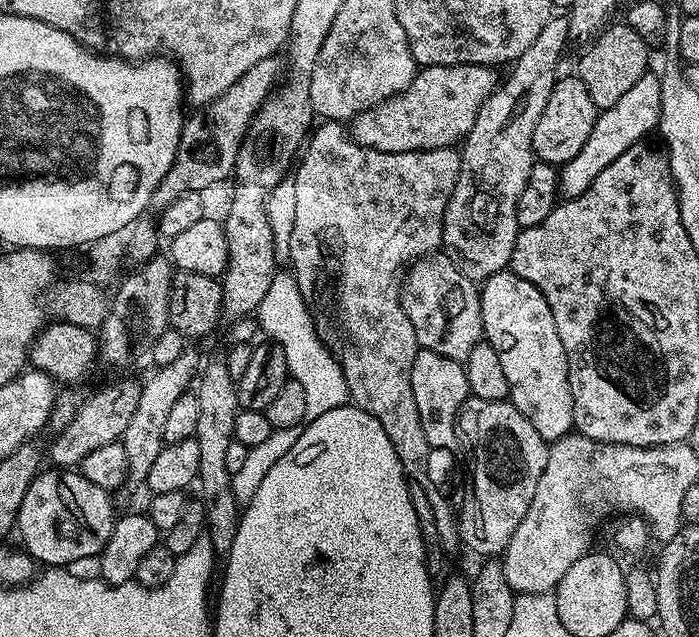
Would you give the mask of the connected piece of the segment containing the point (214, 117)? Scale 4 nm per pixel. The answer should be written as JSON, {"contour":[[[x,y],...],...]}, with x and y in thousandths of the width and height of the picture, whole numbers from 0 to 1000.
{"contour":[[[405,86],[375,91],[375,97],[369,97],[369,104],[358,104],[358,110],[352,110],[352,116],[346,116],[346,122],[340,122],[340,129],[335,129],[323,148],[306,154],[299,163],[285,165],[276,174],[280,177],[276,182],[273,177],[265,187],[249,254],[223,294],[220,314],[225,322],[242,320],[273,301],[296,303],[296,295],[318,287],[325,276],[328,281],[336,272],[340,235],[349,212],[355,209],[368,173],[402,130],[408,113],[409,94]]]}

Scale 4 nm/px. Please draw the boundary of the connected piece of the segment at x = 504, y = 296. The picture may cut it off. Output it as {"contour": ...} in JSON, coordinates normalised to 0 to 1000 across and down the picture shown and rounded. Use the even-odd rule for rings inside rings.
{"contour":[[[731,424],[707,430],[700,440],[691,441],[685,454],[691,532],[707,543],[707,551],[718,568],[718,587],[724,587],[724,600],[730,600],[727,628],[750,651],[753,662],[758,662],[758,669],[764,669],[764,675],[775,681],[778,691],[803,691],[820,677],[821,631],[815,619],[810,543],[804,543],[804,531],[798,531],[798,512],[793,512],[793,493],[781,468],[775,468],[770,449],[753,443],[753,436]]]}

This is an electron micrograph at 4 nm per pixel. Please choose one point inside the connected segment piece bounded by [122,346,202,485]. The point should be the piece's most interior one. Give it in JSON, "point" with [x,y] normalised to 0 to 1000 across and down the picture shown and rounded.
{"point":[205,691]}

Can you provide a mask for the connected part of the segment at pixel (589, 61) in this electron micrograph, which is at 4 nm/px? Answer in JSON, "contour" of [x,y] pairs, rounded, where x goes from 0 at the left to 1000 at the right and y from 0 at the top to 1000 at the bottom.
{"contour":[[[897,35],[871,36],[841,72],[830,94],[827,118],[838,141],[844,141],[844,154],[850,154],[850,166],[856,173],[878,166],[878,160],[884,160],[884,154],[890,154],[890,148],[896,148],[896,141],[901,141],[901,135],[907,135],[907,129],[913,129],[913,122],[928,111],[930,72],[913,60],[913,53]]]}

